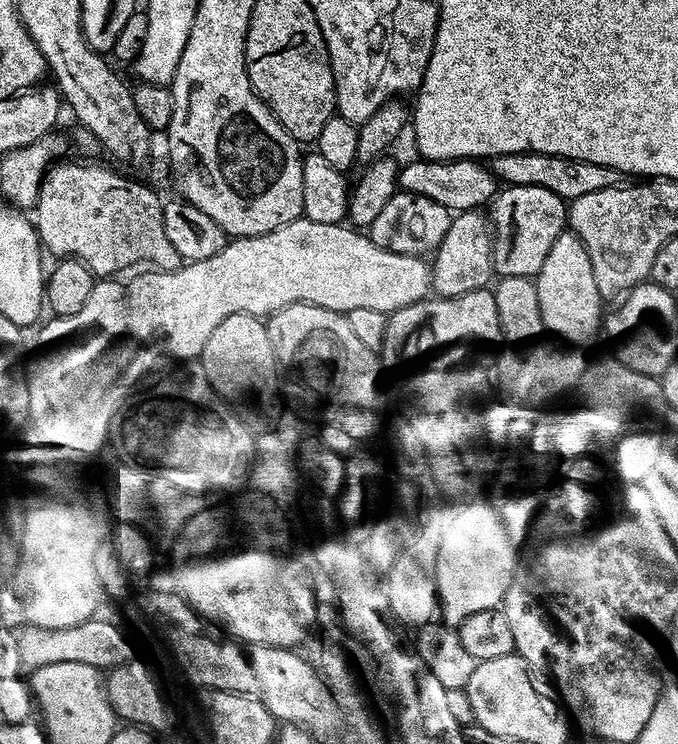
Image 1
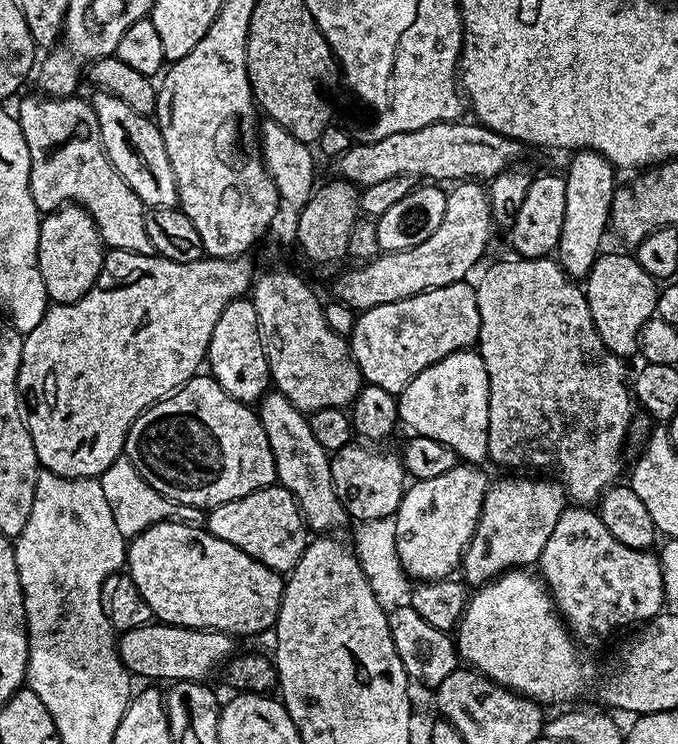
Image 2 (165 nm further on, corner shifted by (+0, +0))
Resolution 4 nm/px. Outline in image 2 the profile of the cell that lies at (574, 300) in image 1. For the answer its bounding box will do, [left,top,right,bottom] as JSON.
[558,150,618,278]

